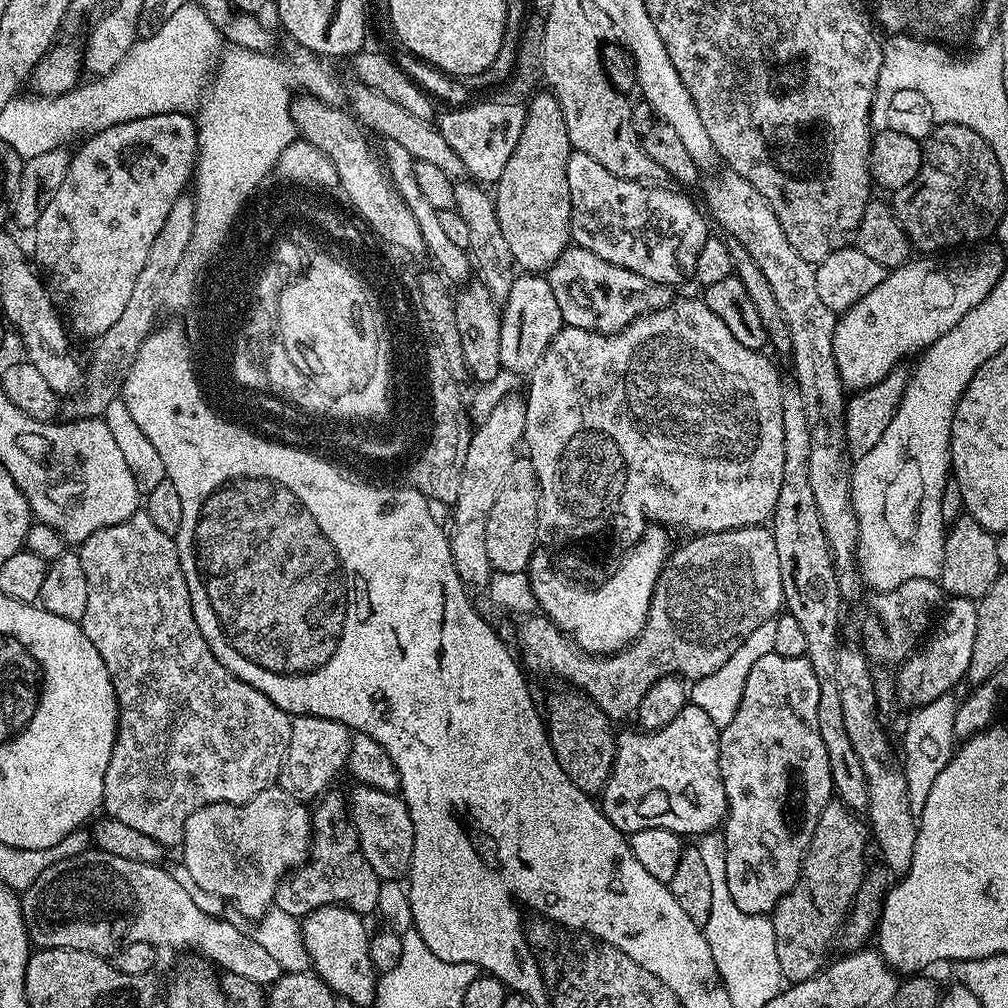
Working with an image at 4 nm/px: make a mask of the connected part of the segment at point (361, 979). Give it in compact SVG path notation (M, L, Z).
M324 905L303 917L300 925L304 948L313 971L335 995L342 998L345 996L352 1003L367 1007L375 999L378 973L370 960L369 942L371 937L363 920L365 919L359 913L350 911L344 905Z

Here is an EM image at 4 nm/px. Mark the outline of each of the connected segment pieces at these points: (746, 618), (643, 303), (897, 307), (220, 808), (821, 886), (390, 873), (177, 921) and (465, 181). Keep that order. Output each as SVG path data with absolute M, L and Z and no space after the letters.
M757 526L725 532L701 532L685 540L688 541L669 555L668 563L660 571L656 593L648 611L648 624L633 644L615 654L583 652L547 616L532 614L521 619L524 621L520 624L518 656L523 667L529 673L557 676L565 685L580 689L608 715L609 720L619 722L623 716L631 717L635 713L646 690L650 690L650 686L663 676L679 674L695 682L730 662L734 650L738 650L738 646L746 642L758 626L769 623L785 607L784 583L774 534L771 527Z
M569 246L547 269L546 279L558 302L560 319L569 328L591 332L620 332L637 316L643 316L671 301L671 287L652 284L646 278L614 266L585 248Z
M999 251L996 252L980 252L977 256L960 256L957 260L936 260L940 258L920 258L924 260L913 259L901 268L891 269L891 271L885 275L884 280L878 282L878 286L874 286L874 290L872 290L866 298L862 298L854 306L850 306L847 312L843 313L843 315L837 319L836 329L834 330L834 362L838 366L840 381L844 384L845 389L859 390L882 382L882 378L886 378L903 365L900 363L902 363L907 356L914 355L913 357L915 357L917 354L923 353L924 349L929 348L935 340L942 338L942 334L946 334L946 330L954 330L954 326L958 326L958 321L960 321L965 314L970 314L970 310L974 310L974 306L978 306L978 302L982 302L982 298L986 298L986 294L990 294L990 290L994 290L998 278L1006 266L1006 260L1003 260L1003 258L999 256L999 254L1001 255Z
M279 786L259 792L245 804L207 804L186 818L182 850L188 876L204 892L229 900L244 916L257 921L266 909L273 907L276 888L290 870L303 865L310 856L312 817L301 801L287 796Z
M829 802L818 818L818 826L814 830L814 838L808 847L804 859L804 867L800 869L798 882L788 893L776 903L776 908L770 913L774 926L774 942L778 950L778 966L783 979L792 984L801 984L812 976L818 975L825 967L823 952L832 944L832 939L843 929L850 916L852 902L856 892L865 878L864 851L870 848L870 832L865 821L852 809L839 802Z
M353 787L350 796L350 819L356 830L356 843L364 863L369 864L383 880L407 877L414 854L414 822L410 822L408 807L399 795L377 788Z
M87 850L80 856L70 857L61 865L50 866L39 874L37 880L22 892L22 907L24 910L24 922L30 926L31 935L34 937L34 944L37 949L41 948L69 948L70 950L82 950L83 952L95 952L97 956L105 958L117 953L121 947L130 943L150 943L153 946L165 944L168 948L189 948L192 952L201 952L204 956L209 956L220 970L230 974L239 974L241 978L250 978L250 982L261 986L271 986L280 979L282 969L270 953L256 941L255 935L243 932L240 928L235 928L228 920L215 920L212 916L207 916L202 909L196 905L196 900L164 869L164 866L155 864L143 864L142 862L130 862L130 858L114 858L114 854L106 854L95 850Z
M460 178L452 185L454 190L454 207L458 214L462 214L462 219L466 221L466 226L470 226L470 246L467 251L470 253L471 263L476 264L476 272L479 283L486 286L486 290L492 295L493 301L503 301L508 295L508 288L514 279L514 261L510 254L510 245L506 243L506 238L502 238L502 226L498 226L498 214L496 213L496 201L491 195L483 192L479 183L468 178Z

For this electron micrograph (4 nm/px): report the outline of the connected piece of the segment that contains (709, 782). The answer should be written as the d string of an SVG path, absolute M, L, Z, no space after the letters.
M691 702L680 711L678 718L656 732L635 730L620 732L616 737L616 757L612 772L598 796L602 815L617 832L631 834L647 828L665 828L679 832L681 837L699 838L706 832L717 831L728 814L728 799L720 773L720 729L710 722L706 710L698 710Z

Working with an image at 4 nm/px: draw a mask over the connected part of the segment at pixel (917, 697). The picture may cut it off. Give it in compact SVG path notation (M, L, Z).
M957 596L947 602L948 605L943 605L944 617L935 621L930 635L905 659L909 660L900 668L895 699L899 703L901 700L909 704L909 709L921 708L924 704L934 702L934 698L949 695L952 687L968 675L970 654L974 651L974 634L978 630L976 605L971 600Z

